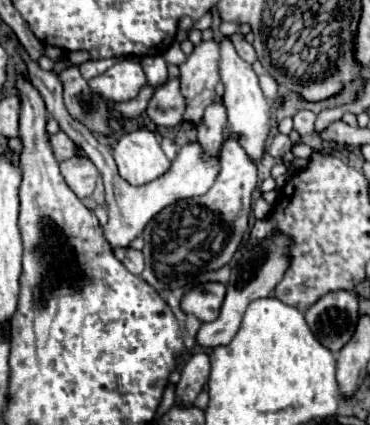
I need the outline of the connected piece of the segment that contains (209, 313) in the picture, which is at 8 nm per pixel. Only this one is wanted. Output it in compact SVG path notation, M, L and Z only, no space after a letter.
M203 282L187 290L181 298L181 310L197 316L201 322L211 322L219 316L225 298L225 286L219 282Z

